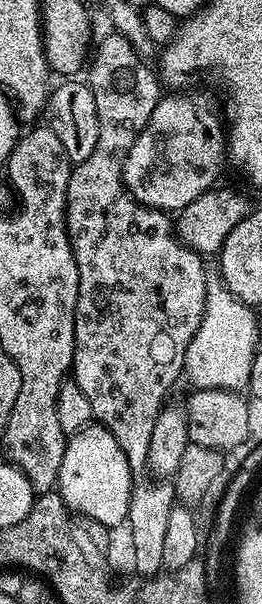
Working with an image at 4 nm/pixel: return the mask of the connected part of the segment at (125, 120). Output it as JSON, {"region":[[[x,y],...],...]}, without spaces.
{"region":[[[109,32],[101,43],[96,43],[87,66],[87,84],[91,88],[91,96],[95,96],[99,140],[95,140],[91,156],[70,169],[65,201],[65,227],[75,264],[79,268],[71,378],[79,384],[79,388],[83,388],[87,401],[91,403],[94,419],[115,436],[116,443],[123,448],[123,456],[127,456],[127,464],[133,474],[127,519],[129,546],[133,549],[133,566],[145,580],[162,573],[165,534],[175,505],[174,483],[154,480],[147,473],[151,431],[155,429],[155,420],[162,406],[166,405],[165,393],[176,384],[177,377],[182,377],[185,353],[205,311],[207,281],[205,266],[201,263],[204,262],[202,255],[182,244],[175,233],[174,219],[166,211],[151,210],[136,202],[123,180],[127,152],[131,152],[131,144],[135,144],[139,132],[143,132],[147,120],[151,120],[155,104],[163,97],[158,75],[148,66],[146,59],[131,48],[131,40],[119,33]]]}

